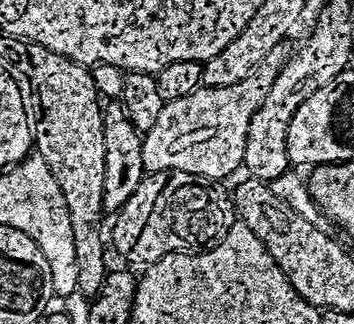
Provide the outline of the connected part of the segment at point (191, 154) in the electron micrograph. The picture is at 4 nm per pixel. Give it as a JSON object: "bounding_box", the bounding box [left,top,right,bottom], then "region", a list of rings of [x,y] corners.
{"bounding_box":[141,52,285,180],"region":[[[276,52],[265,56],[262,64],[255,69],[245,80],[228,86],[205,86],[200,85],[198,90],[189,92],[189,96],[181,96],[177,100],[169,100],[163,103],[161,112],[158,113],[157,122],[147,133],[143,134],[141,144],[141,160],[144,171],[153,174],[162,174],[173,170],[181,172],[193,172],[206,178],[216,180],[226,179],[226,174],[231,174],[235,169],[243,166],[245,146],[249,136],[249,124],[253,120],[253,114],[269,96],[273,88],[273,82],[277,80],[280,70],[285,65],[282,53]]]}

